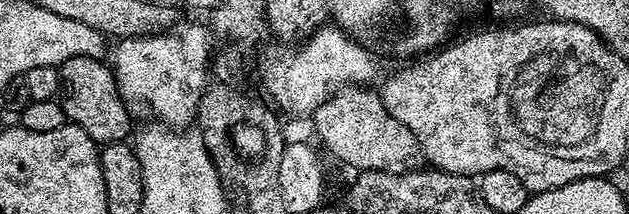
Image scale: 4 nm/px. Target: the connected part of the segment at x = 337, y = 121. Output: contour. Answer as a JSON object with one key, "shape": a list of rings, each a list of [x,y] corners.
{"shape":[[[360,84],[343,86],[340,90],[329,93],[324,103],[311,115],[310,121],[316,125],[316,134],[320,137],[319,145],[329,150],[340,162],[353,166],[353,171],[377,170],[391,174],[405,174],[419,170],[426,159],[420,142],[402,124],[388,114],[379,93]]]}

